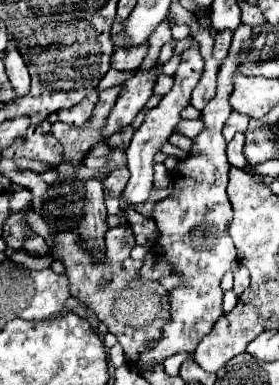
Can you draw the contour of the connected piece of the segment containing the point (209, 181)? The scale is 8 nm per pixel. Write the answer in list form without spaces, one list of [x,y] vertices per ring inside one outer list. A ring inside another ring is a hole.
[[[240,23],[232,37],[232,47],[218,71],[216,95],[202,111],[202,121],[206,131],[194,139],[192,153],[180,161],[172,171],[172,193],[158,201],[154,207],[154,221],[160,229],[158,249],[164,259],[168,259],[176,273],[186,279],[186,289],[170,291],[170,315],[172,319],[164,325],[162,339],[148,351],[142,353],[142,361],[152,367],[180,351],[194,351],[206,333],[212,331],[214,323],[222,315],[222,275],[236,265],[236,247],[228,235],[228,225],[232,219],[232,207],[226,195],[230,163],[226,159],[226,141],[222,137],[222,127],[232,113],[230,91],[234,89],[232,77],[238,73],[238,57],[242,43],[252,35],[252,27]]]

